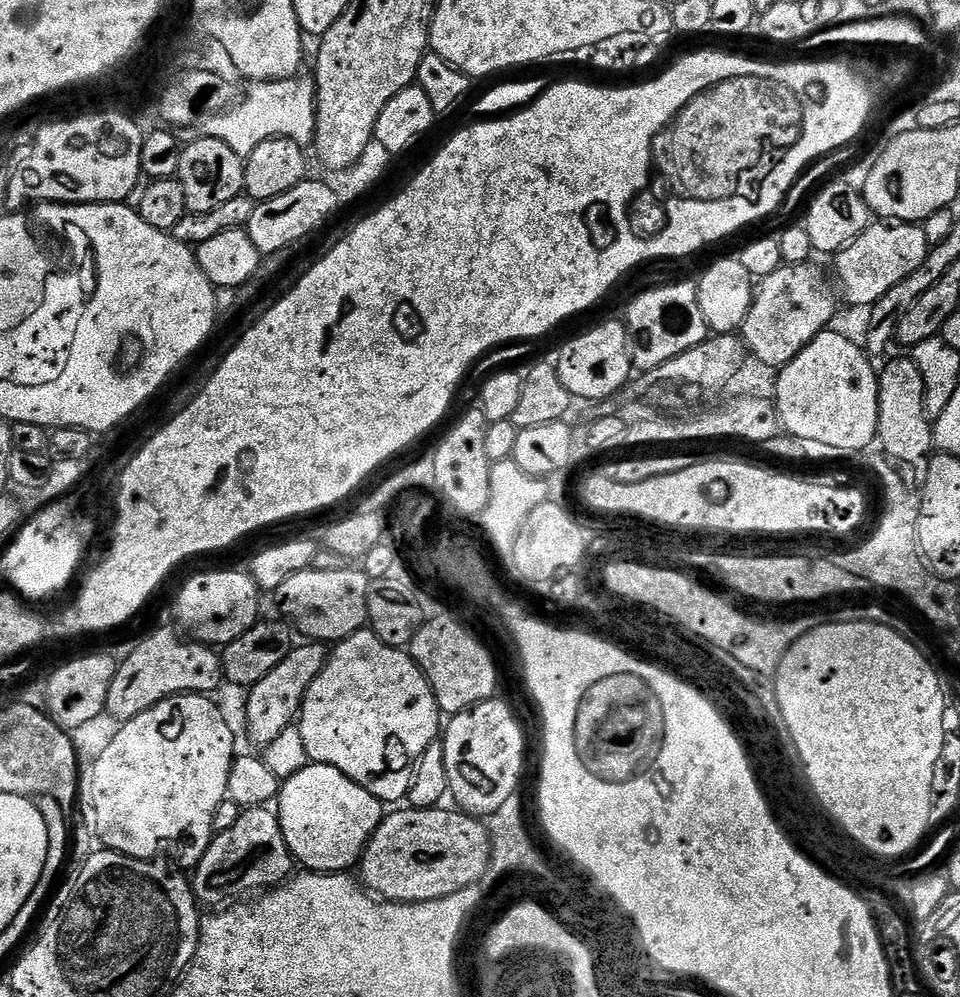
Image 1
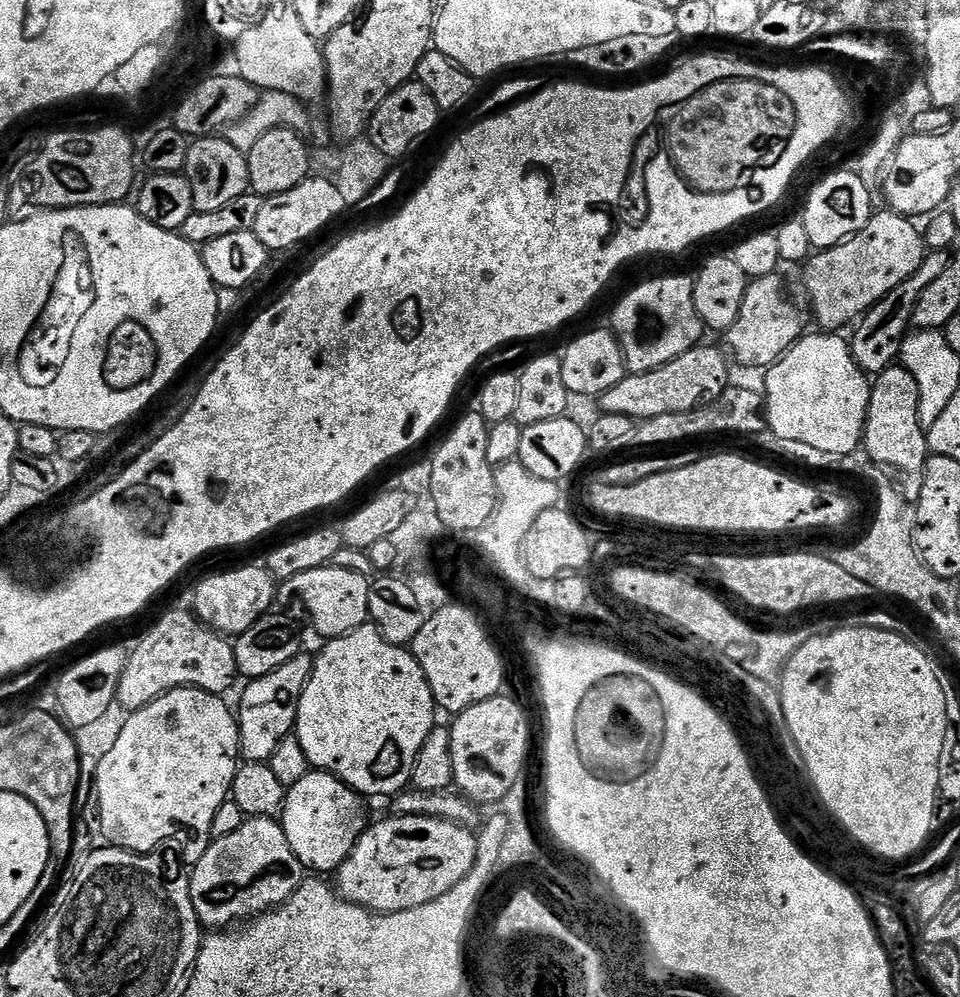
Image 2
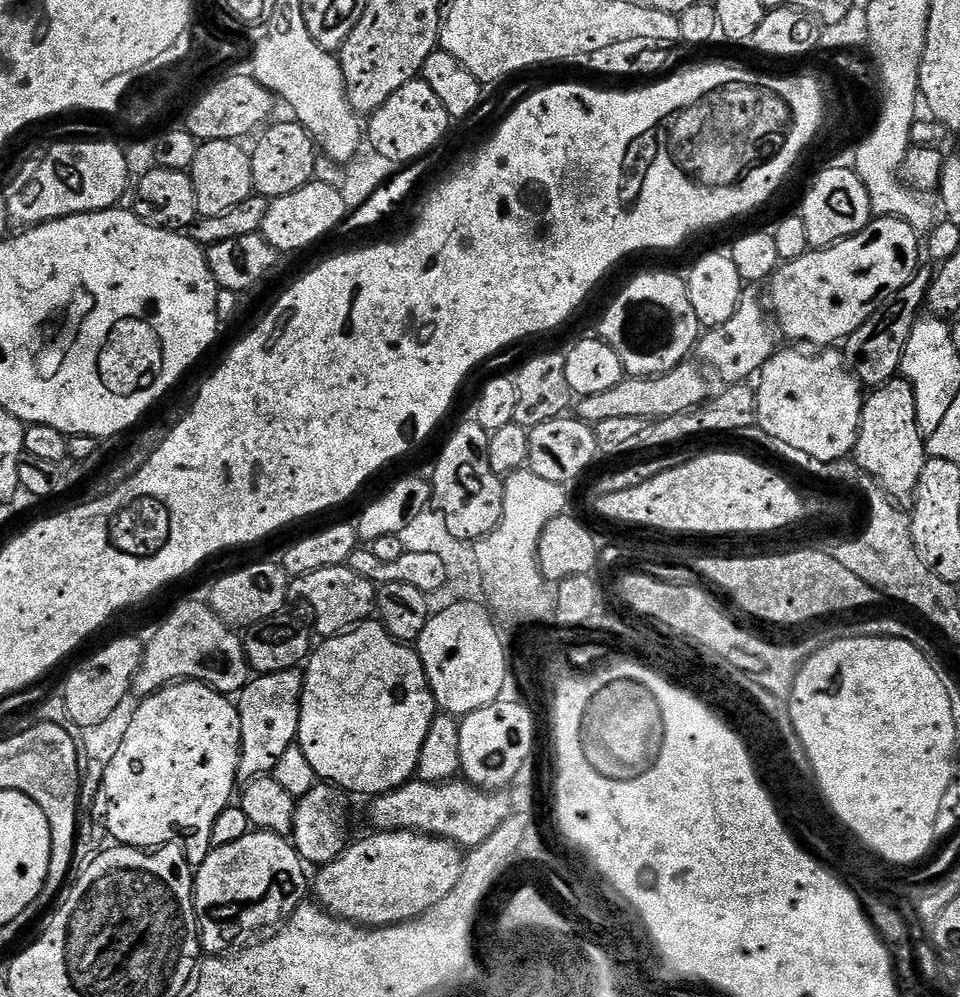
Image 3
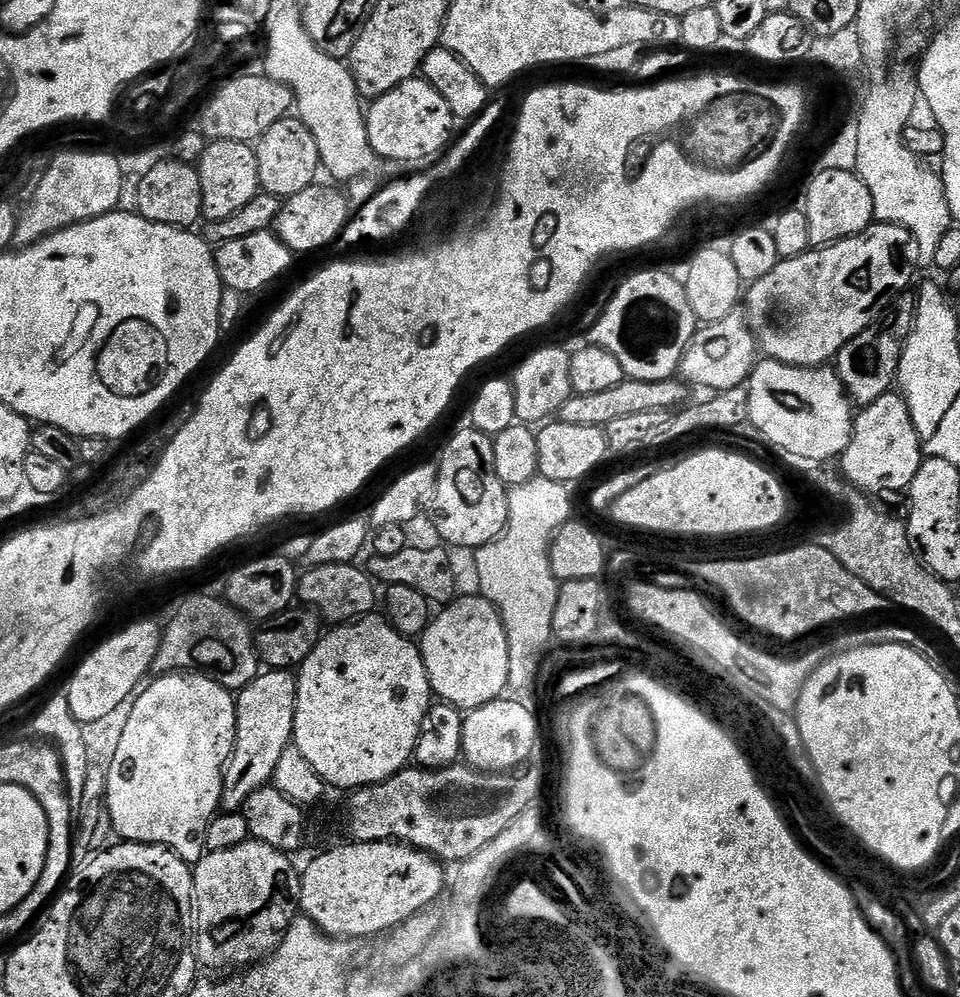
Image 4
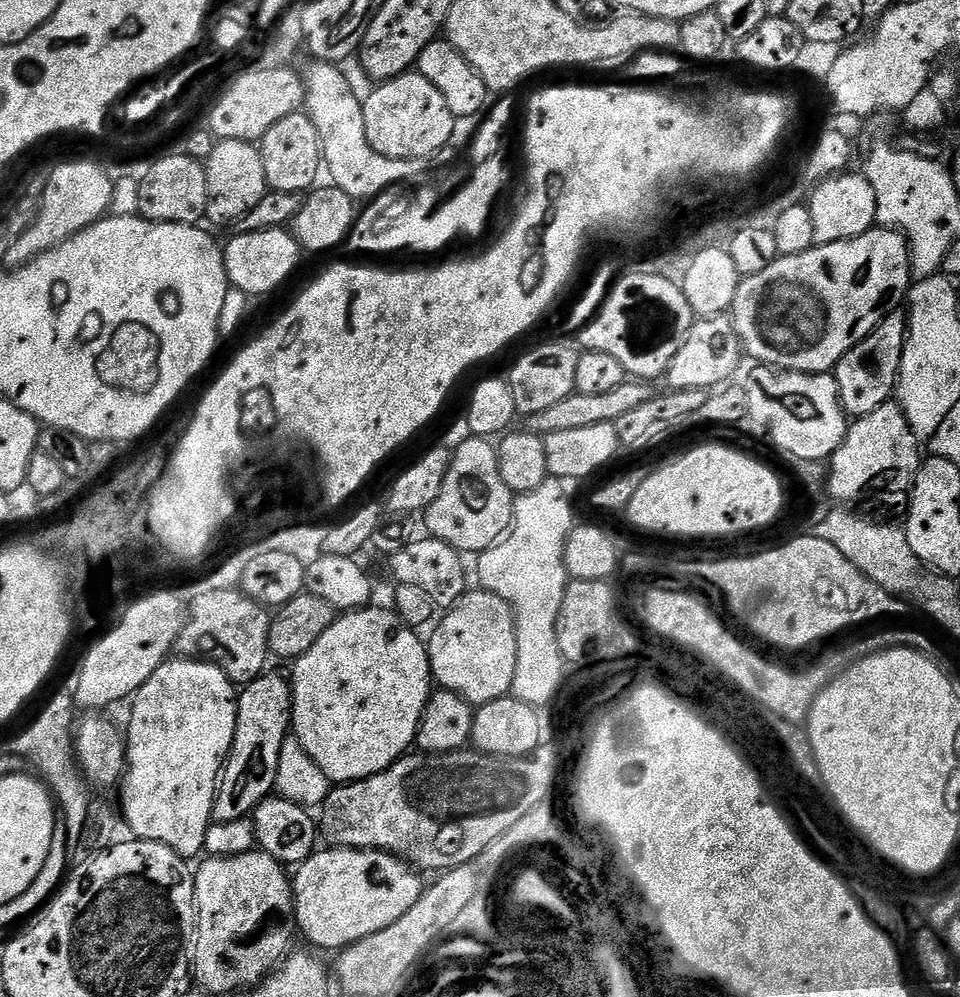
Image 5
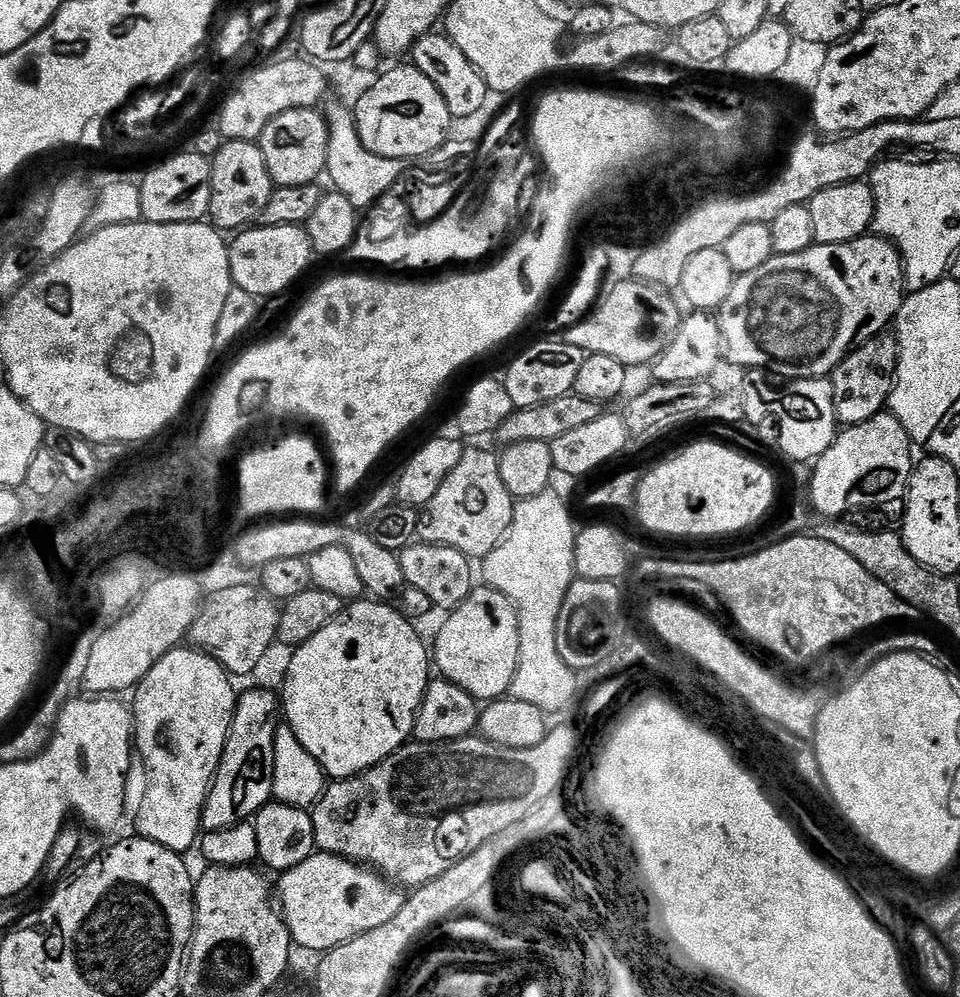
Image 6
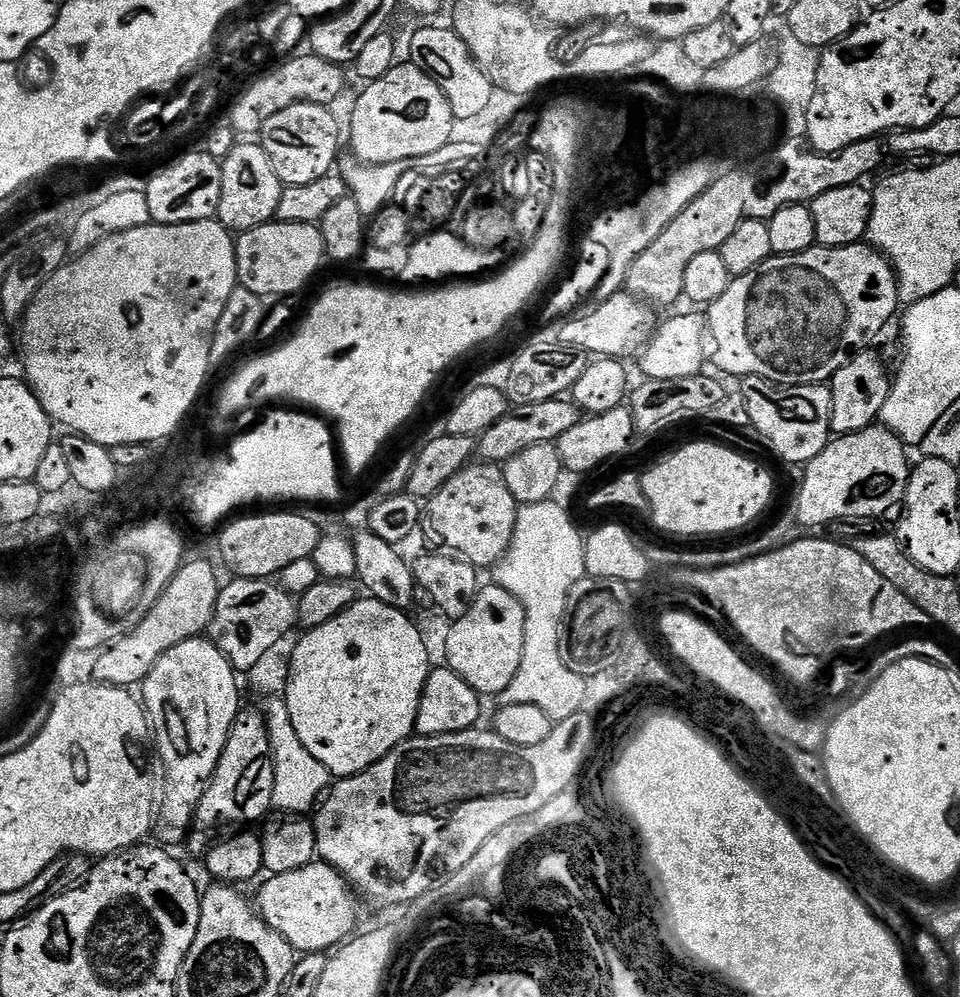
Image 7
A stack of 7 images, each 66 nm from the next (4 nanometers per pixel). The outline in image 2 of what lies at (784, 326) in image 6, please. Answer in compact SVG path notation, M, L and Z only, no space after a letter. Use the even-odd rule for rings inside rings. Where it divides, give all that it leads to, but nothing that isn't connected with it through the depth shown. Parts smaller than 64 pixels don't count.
M891 210L877 211L866 222L858 234L854 234L848 240L842 241L838 246L817 251L803 265L804 288L808 291L808 300L812 303L812 312L816 315L816 320L824 330L840 330L843 324L851 325L859 321L865 312L871 310L890 290L894 290L906 278L910 278L918 270L918 266L924 264L926 249L924 238L919 227L915 228L913 221L907 216Z

